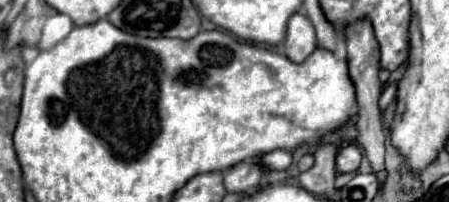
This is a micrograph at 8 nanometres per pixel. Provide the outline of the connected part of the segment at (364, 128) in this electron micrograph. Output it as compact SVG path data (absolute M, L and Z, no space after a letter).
M358 21L352 23L346 29L346 47L348 47L348 69L350 69L350 79L356 89L356 99L358 99L358 143L362 143L366 157L370 159L374 173L378 175L380 183L384 181L384 133L382 133L382 123L380 123L380 107L378 107L378 97L380 97L380 81L378 81L378 71L380 71L380 51L378 51L378 41L372 33L372 25L368 21Z

